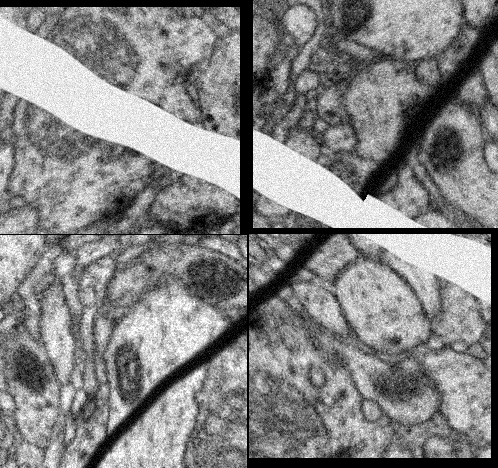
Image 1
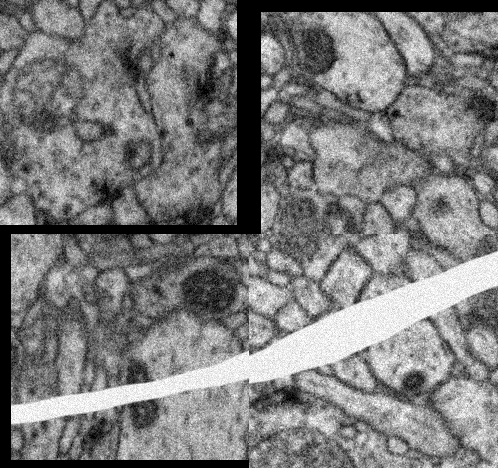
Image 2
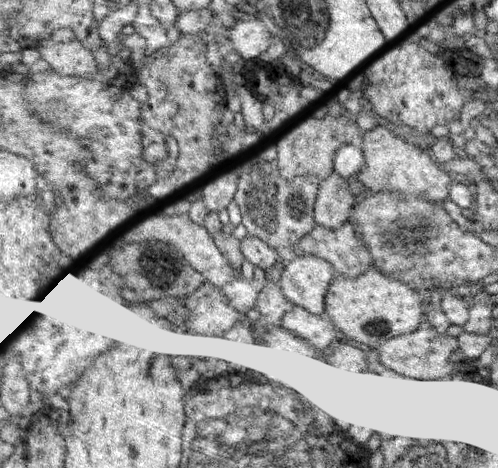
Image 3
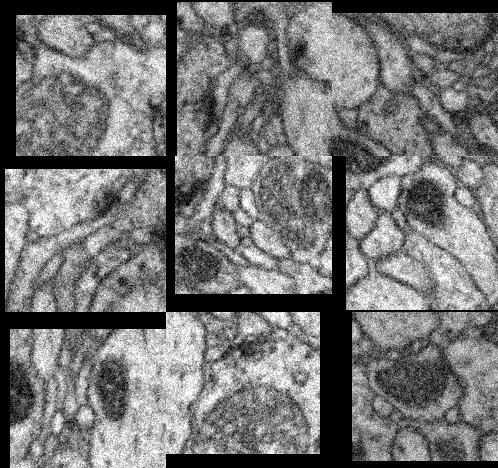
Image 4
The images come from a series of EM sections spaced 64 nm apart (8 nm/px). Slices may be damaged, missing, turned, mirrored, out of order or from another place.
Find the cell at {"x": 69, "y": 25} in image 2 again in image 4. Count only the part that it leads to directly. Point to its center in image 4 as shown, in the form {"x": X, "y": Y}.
{"x": 63, "y": 33}

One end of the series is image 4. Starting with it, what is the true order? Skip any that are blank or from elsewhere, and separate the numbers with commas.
4, 1, 2, 3

